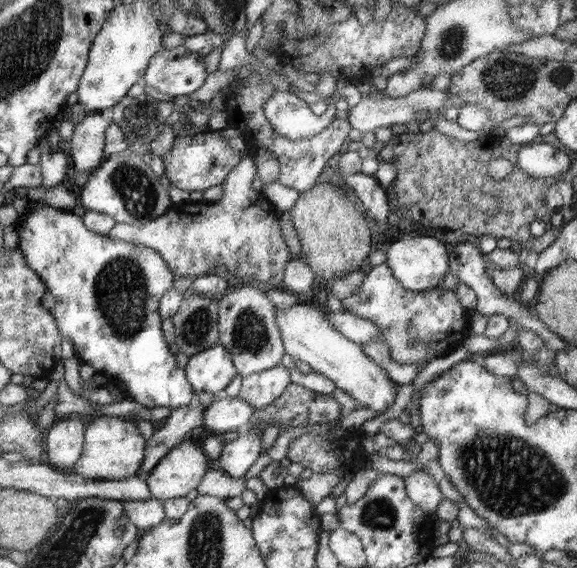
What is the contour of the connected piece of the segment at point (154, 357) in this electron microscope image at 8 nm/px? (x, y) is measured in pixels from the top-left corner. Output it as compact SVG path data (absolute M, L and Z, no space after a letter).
M43 202L28 203L25 214L16 221L18 224L18 245L21 252L24 253L25 260L30 267L33 268L34 273L41 277L41 280L47 285L47 295L45 298L44 306L46 310L53 311L54 318L57 319L57 325L60 326L62 337L68 337L73 343L75 355L81 363L87 363L94 367L97 374L106 376L114 386L128 398L142 403L148 408L153 407L170 407L170 409L181 408L192 403L194 397L194 390L189 379L186 379L184 371L176 367L176 359L170 353L168 345L166 345L164 330L161 324L163 318L160 313L160 301L162 296L165 296L170 288L173 287L173 280L175 275L173 270L169 268L169 264L164 260L160 253L155 249L150 249L145 245L134 245L133 243L122 241L119 239L111 238L108 235L102 235L94 232L93 230L86 229L82 223L81 215L74 215L74 211L60 211L51 205L43 204Z

